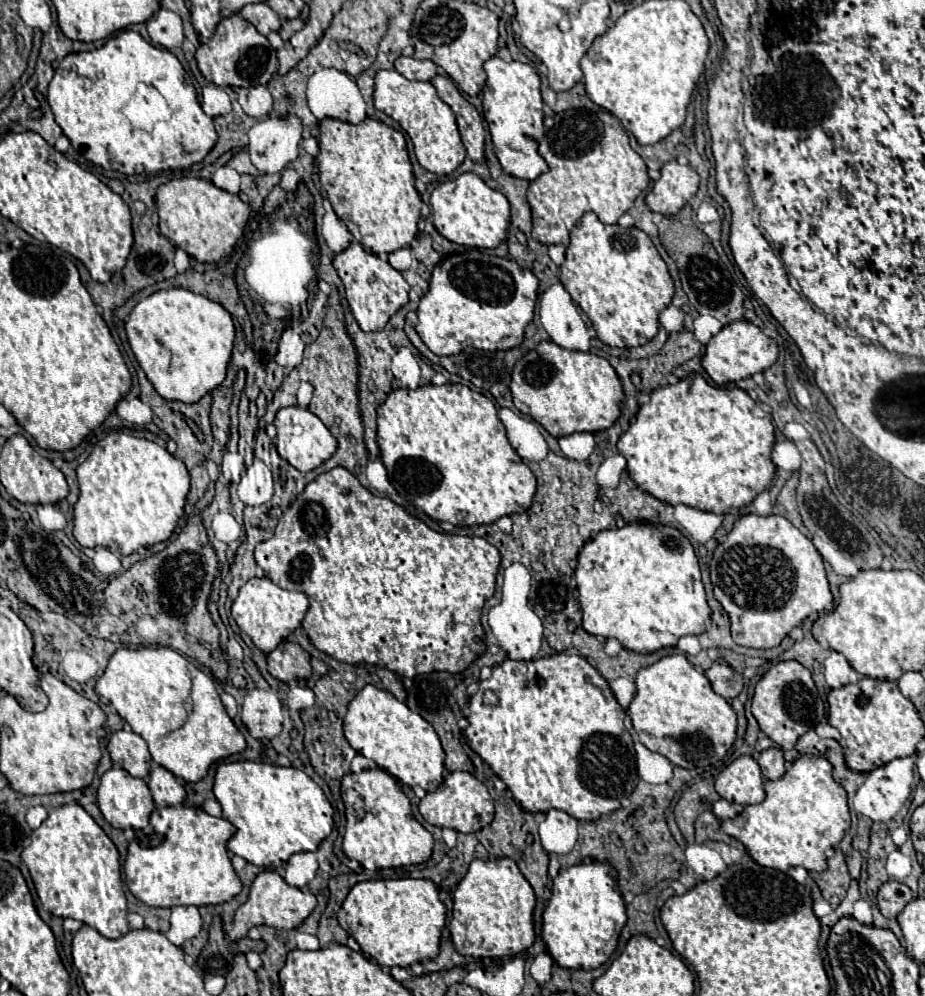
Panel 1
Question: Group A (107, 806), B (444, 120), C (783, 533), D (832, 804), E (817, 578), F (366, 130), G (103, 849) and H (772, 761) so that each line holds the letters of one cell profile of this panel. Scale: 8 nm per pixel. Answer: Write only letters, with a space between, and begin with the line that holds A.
A
B
C E
D
F
G
H

